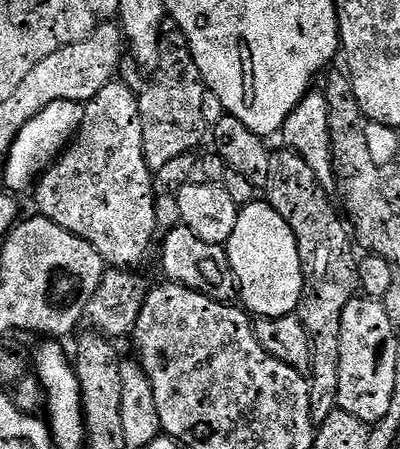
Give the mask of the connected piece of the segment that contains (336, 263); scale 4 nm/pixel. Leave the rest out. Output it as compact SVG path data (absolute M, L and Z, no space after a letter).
M287 149L279 150L273 150L268 156L268 179L264 182L262 191L263 194L268 194L265 195L266 202L280 214L282 221L286 221L286 225L290 225L298 245L298 257L304 274L304 288L295 314L300 316L302 325L306 329L306 337L310 341L310 361L306 368L310 376L308 410L313 424L319 425L324 423L326 417L338 407L336 398L338 397L338 365L342 349L342 313L358 291L358 255L352 252L354 239L337 204L333 200L333 204L328 200L329 192L318 181L318 177L314 177L314 169L310 169L310 165L306 165L306 161L302 161L302 157L297 152Z

